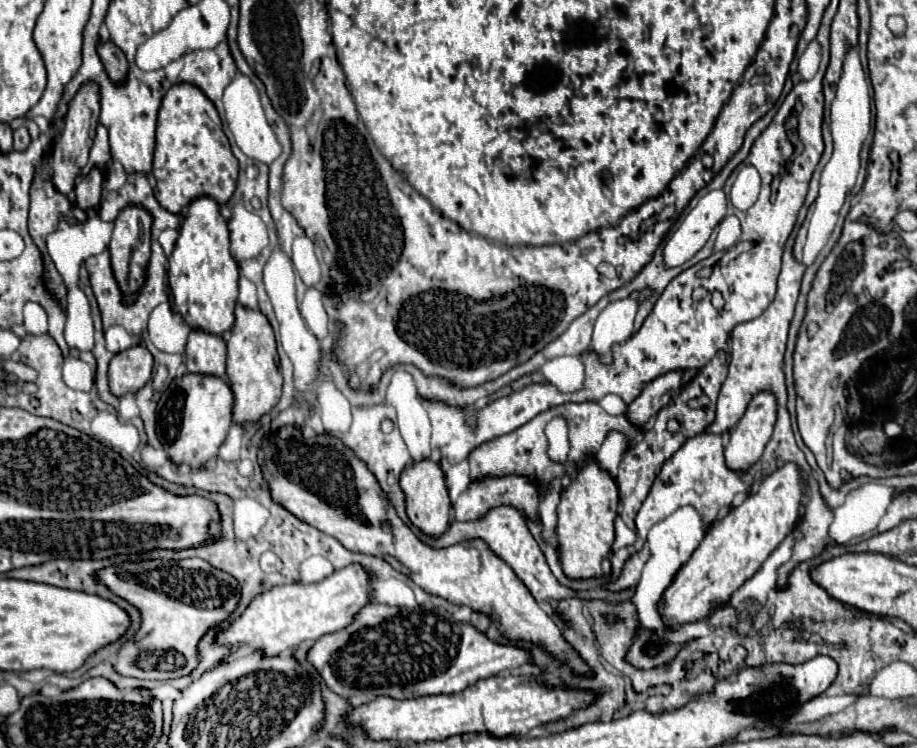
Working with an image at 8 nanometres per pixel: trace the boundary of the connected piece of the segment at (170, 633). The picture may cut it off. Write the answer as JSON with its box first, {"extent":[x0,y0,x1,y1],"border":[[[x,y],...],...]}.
{"extent":[97,558,239,680],"border":[[[201,558],[121,562],[97,572],[99,584],[133,604],[141,614],[139,632],[127,640],[113,662],[121,676],[167,680],[191,674],[197,666],[199,638],[223,622],[239,602],[239,582]]]}

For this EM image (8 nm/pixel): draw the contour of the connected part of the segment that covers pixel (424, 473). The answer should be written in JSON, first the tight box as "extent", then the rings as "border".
{"extent":[399,460,451,538],"border":[[[431,460],[413,462],[403,470],[399,484],[405,494],[405,506],[407,506],[407,516],[411,524],[417,526],[427,536],[433,536],[433,538],[441,536],[449,528],[449,510],[451,510],[447,486],[445,486],[445,474],[441,466]]]}

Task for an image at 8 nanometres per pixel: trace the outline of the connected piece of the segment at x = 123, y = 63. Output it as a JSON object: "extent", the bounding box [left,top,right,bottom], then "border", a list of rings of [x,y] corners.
{"extent":[99,42,129,86],"border":[[[101,42],[99,56],[105,64],[105,70],[111,78],[111,82],[119,86],[127,78],[127,70],[129,70],[129,62],[127,62],[125,54],[113,42]]]}

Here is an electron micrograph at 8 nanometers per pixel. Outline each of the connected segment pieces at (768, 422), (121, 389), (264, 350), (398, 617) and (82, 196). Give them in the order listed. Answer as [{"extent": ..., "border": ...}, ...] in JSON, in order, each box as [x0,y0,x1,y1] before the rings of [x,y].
[{"extent":[725,392,775,472],"border":[[[759,392],[747,406],[739,424],[729,432],[725,446],[725,464],[733,472],[749,470],[763,454],[775,426],[775,396]]]},{"extent":[109,346,153,396],"border":[[[133,346],[117,356],[109,364],[109,388],[115,396],[135,394],[143,388],[153,370],[153,356],[145,346]]]},{"extent":[227,304,283,422],"border":[[[241,304],[235,308],[235,324],[227,340],[227,380],[233,392],[233,422],[259,422],[269,414],[281,396],[283,376],[279,374],[279,356],[275,348],[273,328],[259,310],[249,310]]]},{"extent":[307,604,529,698],"border":[[[367,604],[347,628],[319,638],[309,648],[307,660],[317,668],[327,688],[343,698],[363,696],[363,692],[409,698],[461,692],[481,678],[527,664],[529,654],[515,646],[491,642],[471,624],[455,622],[447,610]]]},{"extent":[75,168,103,210],"border":[[[93,168],[87,176],[81,178],[81,182],[75,188],[75,206],[81,210],[97,210],[101,200],[101,188],[103,186],[103,172],[99,168]]]}]

